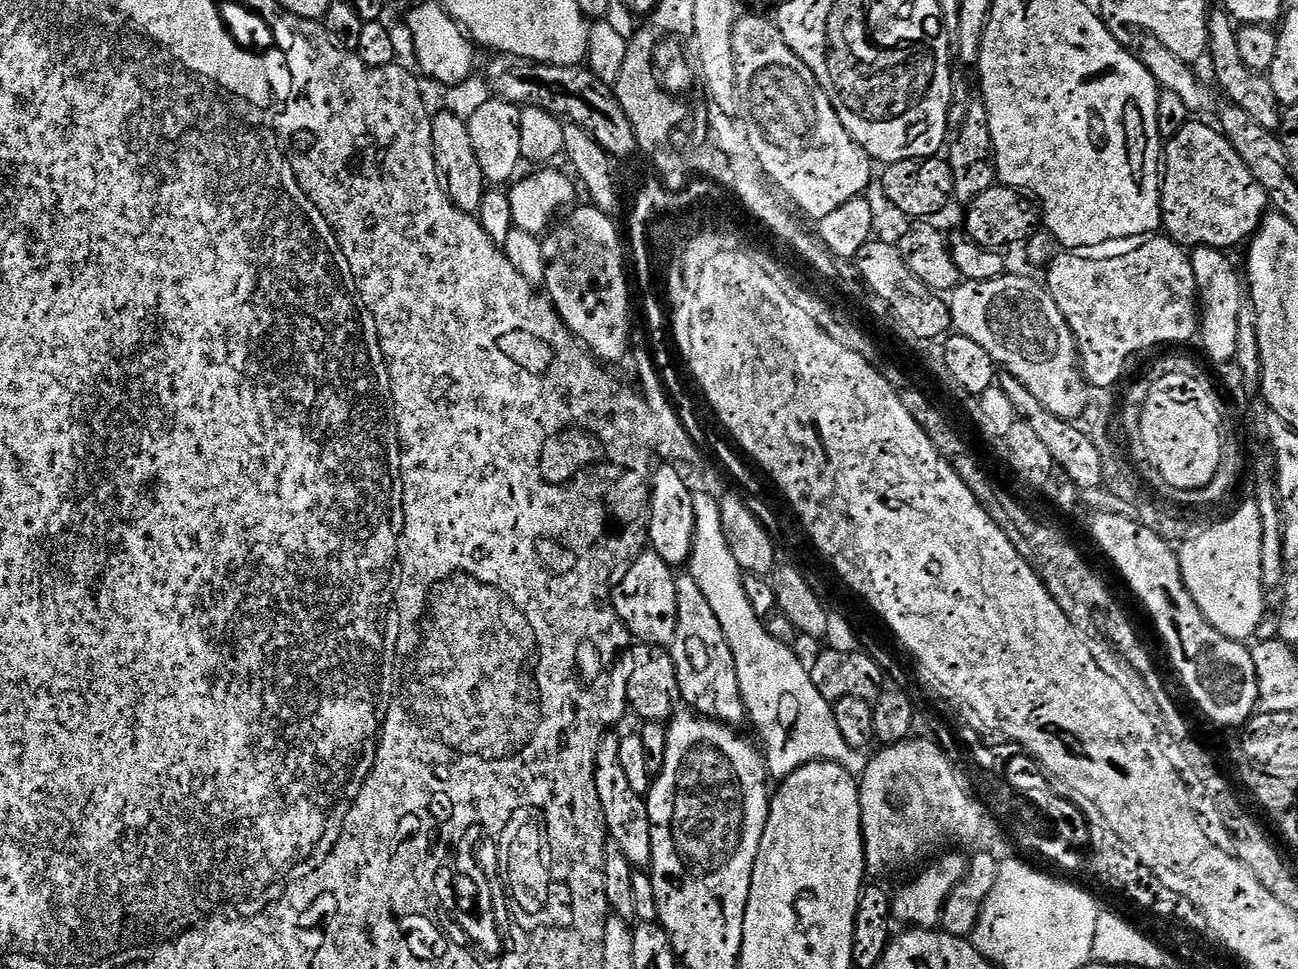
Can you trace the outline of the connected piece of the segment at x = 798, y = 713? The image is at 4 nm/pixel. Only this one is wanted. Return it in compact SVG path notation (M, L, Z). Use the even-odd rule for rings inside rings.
M698 526L694 529L688 574L706 594L706 600L715 610L718 622L726 634L734 654L734 666L747 719L750 724L752 720L753 726L764 739L762 748L766 753L769 773L775 779L777 776L777 781L783 782L790 774L794 774L794 770L815 760L829 760L849 770L863 769L865 757L860 757L863 755L851 748L846 738L842 738L834 722L832 704L821 701L806 664L760 625L741 585L743 573L730 554L724 531L719 526Z

